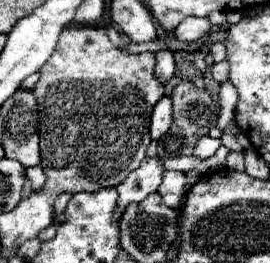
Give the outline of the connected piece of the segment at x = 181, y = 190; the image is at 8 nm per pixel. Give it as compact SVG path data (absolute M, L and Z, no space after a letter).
M165 171L165 177L163 177L157 193L163 197L165 205L179 209L185 199L185 193L187 193L187 177L181 171Z

